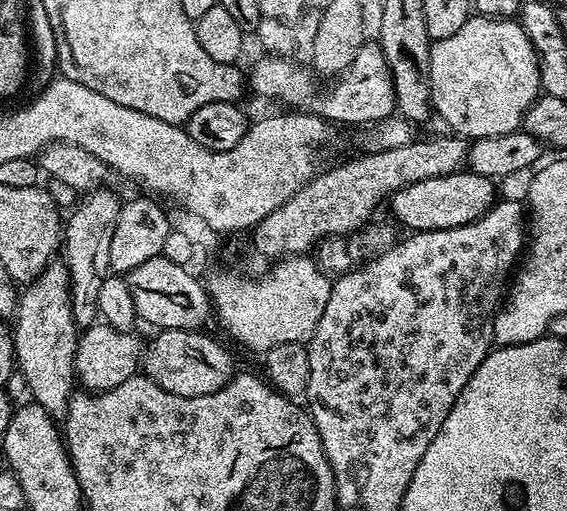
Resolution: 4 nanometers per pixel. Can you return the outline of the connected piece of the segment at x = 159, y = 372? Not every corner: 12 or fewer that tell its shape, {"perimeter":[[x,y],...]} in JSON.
{"perimeter":[[158,330],[145,377],[176,396],[204,396],[236,376],[202,330]]}

